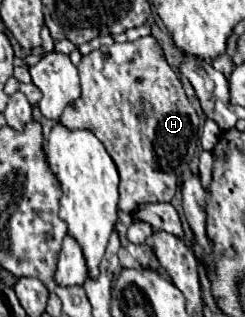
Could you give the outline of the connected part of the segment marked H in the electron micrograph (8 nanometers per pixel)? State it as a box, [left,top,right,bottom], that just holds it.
[59,36,199,214]

